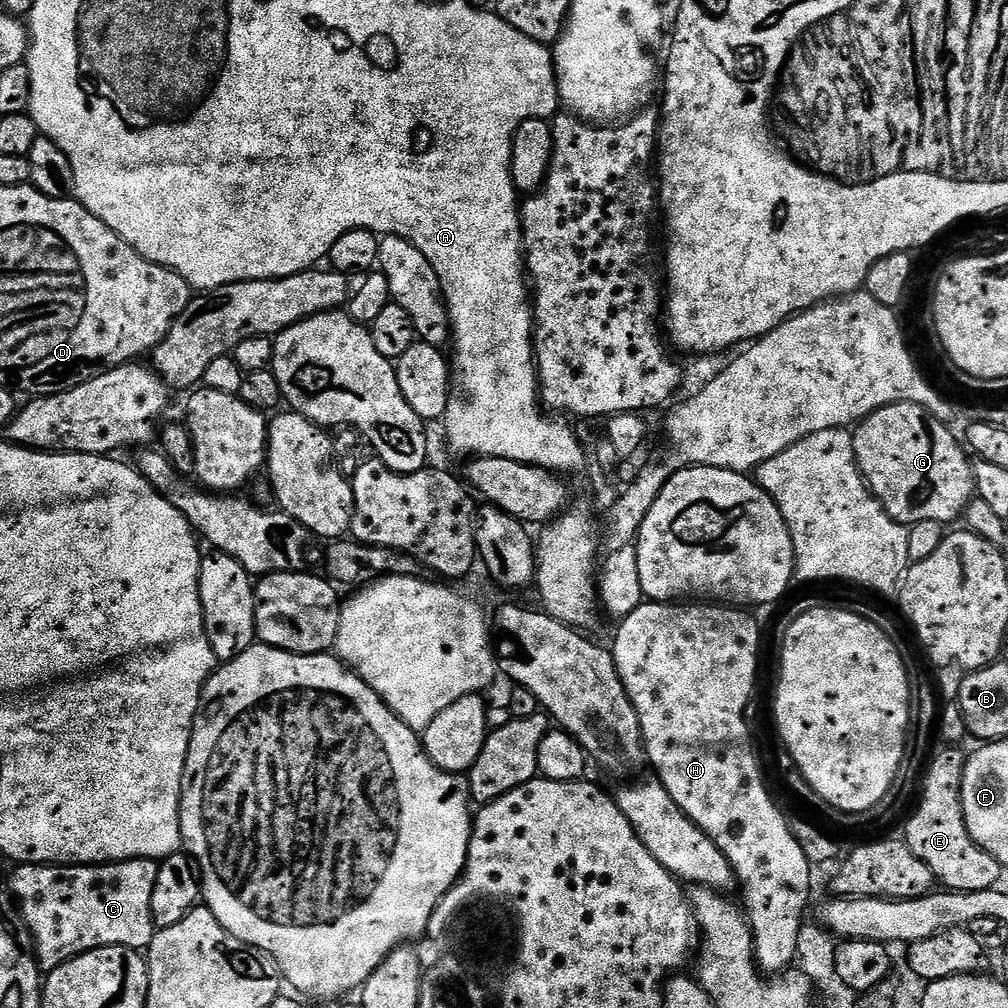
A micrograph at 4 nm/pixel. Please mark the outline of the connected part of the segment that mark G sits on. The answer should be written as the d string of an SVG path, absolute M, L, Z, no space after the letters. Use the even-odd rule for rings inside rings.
M888 404L855 425L852 441L856 465L860 467L864 483L872 489L872 495L886 509L888 516L898 523L911 526L933 520L945 526L951 525L951 520L959 521L963 517L966 506L976 496L973 461L965 445L956 441L955 434L948 427L945 421L934 418L917 404Z

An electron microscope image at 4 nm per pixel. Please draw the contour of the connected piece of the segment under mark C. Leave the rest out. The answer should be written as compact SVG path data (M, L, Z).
M117 860L106 864L21 864L12 872L10 892L32 932L36 959L45 973L53 972L67 960L86 954L95 948L122 946L147 949L158 929L152 917L150 898L158 878L160 864L155 860Z

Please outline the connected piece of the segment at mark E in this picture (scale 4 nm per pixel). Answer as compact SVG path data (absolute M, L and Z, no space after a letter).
M948 746L932 760L928 768L928 777L922 780L922 791L919 793L920 805L916 813L908 820L902 839L908 849L926 866L930 866L933 877L940 880L950 892L973 892L974 890L990 890L1001 882L1002 865L993 856L986 854L970 838L970 830L966 830L966 818L962 814L960 791L962 790L962 774L966 759L965 749L960 746Z

